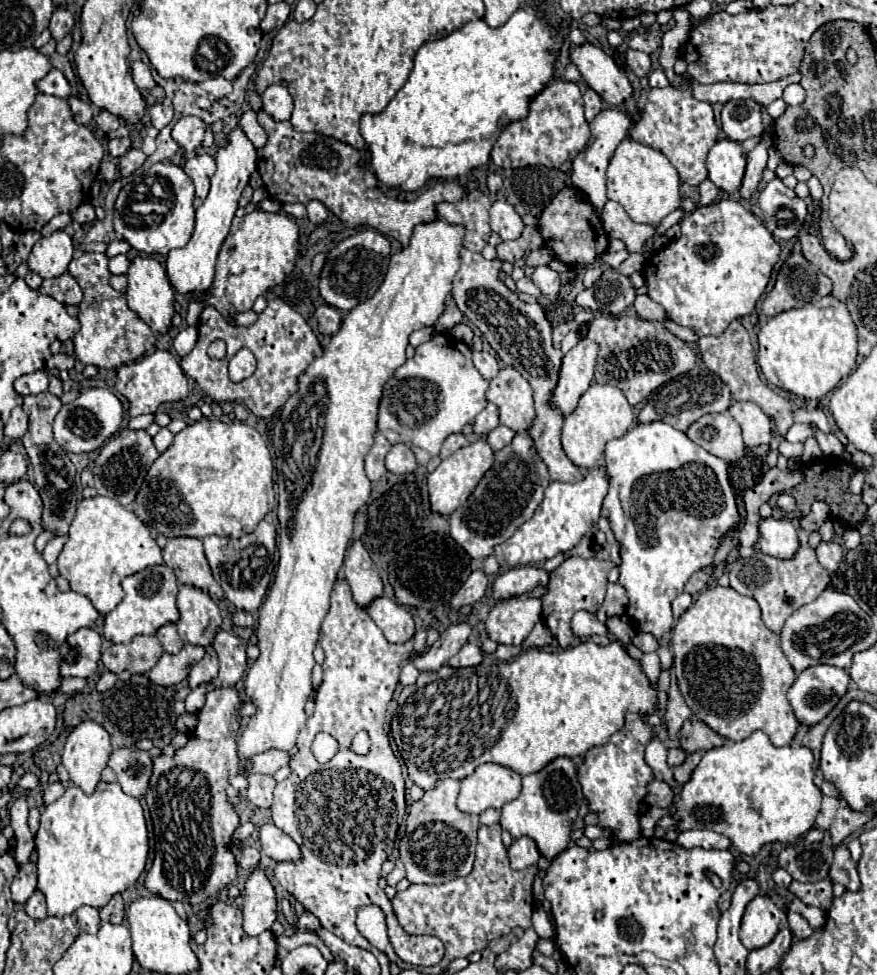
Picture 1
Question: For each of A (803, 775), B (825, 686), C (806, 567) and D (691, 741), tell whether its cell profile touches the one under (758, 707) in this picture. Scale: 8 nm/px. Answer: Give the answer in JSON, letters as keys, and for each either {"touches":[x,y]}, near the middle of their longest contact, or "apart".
{"A":{"touches":[767,737]},"B":{"touches":[789,702]},"C":{"touches":[757,603]},"D":{"touches":[711,728]}}

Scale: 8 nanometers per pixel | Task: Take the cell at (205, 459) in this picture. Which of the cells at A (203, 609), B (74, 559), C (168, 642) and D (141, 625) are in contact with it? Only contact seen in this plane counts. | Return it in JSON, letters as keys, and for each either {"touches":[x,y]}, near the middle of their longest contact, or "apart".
{"A":"apart","B":{"touches":[138,517]},"C":"apart","D":"apart"}

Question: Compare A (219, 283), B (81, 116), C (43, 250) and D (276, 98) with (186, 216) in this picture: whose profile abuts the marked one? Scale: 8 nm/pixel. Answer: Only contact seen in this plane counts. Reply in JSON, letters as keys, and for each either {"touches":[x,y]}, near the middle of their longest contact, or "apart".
{"A":"apart","B":"apart","C":"apart","D":"apart"}

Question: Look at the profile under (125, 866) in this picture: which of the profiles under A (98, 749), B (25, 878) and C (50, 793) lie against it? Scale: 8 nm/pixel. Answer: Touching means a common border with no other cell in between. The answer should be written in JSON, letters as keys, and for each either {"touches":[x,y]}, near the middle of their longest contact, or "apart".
{"A":{"touches":[83,791]},"B":{"touches":[36,875]},"C":{"touches":[57,798]}}

